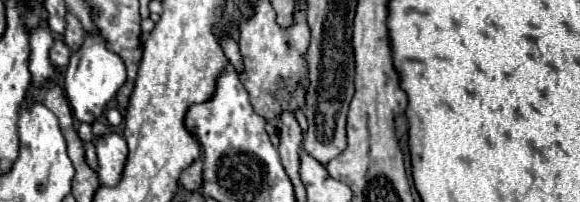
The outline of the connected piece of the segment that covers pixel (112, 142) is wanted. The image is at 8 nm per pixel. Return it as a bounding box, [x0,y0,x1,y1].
[95,133,127,185]

